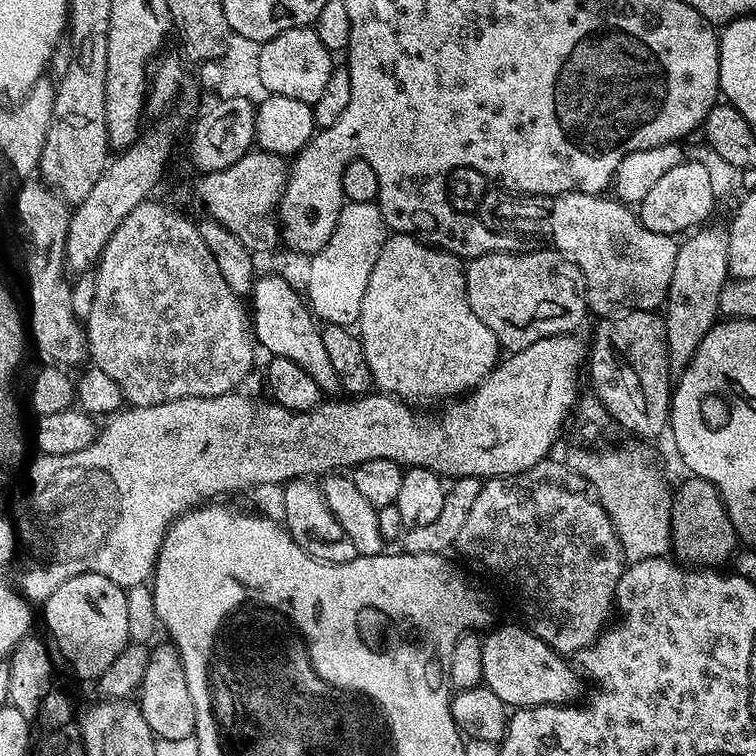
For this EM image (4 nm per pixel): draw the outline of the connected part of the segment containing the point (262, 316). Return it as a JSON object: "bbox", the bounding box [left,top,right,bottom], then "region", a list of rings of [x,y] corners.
{"bbox":[250,275,342,393],"region":[[[261,275],[253,284],[250,297],[250,308],[254,313],[254,340],[259,347],[261,344],[266,351],[273,352],[273,357],[302,366],[302,370],[306,370],[306,374],[314,378],[321,390],[325,393],[332,392],[341,387],[342,377],[334,362],[330,362],[330,354],[326,350],[324,334],[317,317],[306,303],[305,297],[301,293],[300,296],[282,277]]]}

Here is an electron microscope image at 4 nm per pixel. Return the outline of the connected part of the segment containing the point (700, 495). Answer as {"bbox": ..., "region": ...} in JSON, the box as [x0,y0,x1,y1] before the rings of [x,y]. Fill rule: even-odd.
{"bbox":[671,475,737,570],"region":[[[689,475],[687,479],[681,482],[680,489],[675,489],[672,497],[671,551],[676,551],[675,559],[685,565],[699,566],[704,570],[719,569],[724,566],[720,564],[728,559],[729,563],[737,551],[736,531],[716,487],[694,475]]]}

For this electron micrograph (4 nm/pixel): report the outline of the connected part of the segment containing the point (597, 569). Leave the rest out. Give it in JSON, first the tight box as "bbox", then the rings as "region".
{"bbox":[454,458,626,654],"region":[[[549,458],[538,462],[538,466],[530,466],[517,476],[506,476],[503,478],[488,478],[483,481],[480,493],[472,500],[472,505],[468,508],[468,513],[464,516],[464,521],[460,524],[460,529],[455,529],[454,544],[464,556],[469,556],[472,560],[477,560],[488,572],[493,572],[496,576],[501,576],[506,583],[512,587],[512,592],[516,595],[516,600],[520,603],[520,612],[524,615],[527,627],[533,636],[546,642],[554,651],[561,654],[568,652],[580,652],[591,649],[596,643],[597,636],[604,631],[606,623],[609,621],[608,611],[613,611],[614,601],[616,599],[616,583],[618,578],[624,573],[626,567],[625,557],[622,555],[620,539],[616,536],[614,526],[606,514],[606,510],[600,505],[595,495],[590,494],[583,478],[572,471],[567,463],[559,464],[556,458]]]}

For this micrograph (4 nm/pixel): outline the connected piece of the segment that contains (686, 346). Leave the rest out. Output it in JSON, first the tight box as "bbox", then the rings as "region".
{"bbox":[662,227,730,374],"region":[[[697,227],[687,237],[689,240],[680,244],[674,266],[674,278],[670,280],[668,287],[662,319],[666,330],[668,370],[672,374],[685,372],[698,346],[702,346],[702,338],[706,338],[709,330],[718,323],[718,317],[721,315],[720,299],[730,280],[727,231],[723,227],[708,227]]]}

